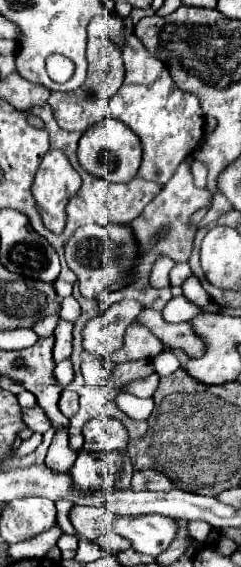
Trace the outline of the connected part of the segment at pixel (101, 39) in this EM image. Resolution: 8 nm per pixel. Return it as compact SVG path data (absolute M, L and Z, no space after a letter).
M93 17L89 27L87 27L87 53L89 53L89 71L83 87L75 89L73 93L51 93L49 105L53 107L55 119L61 129L65 131L79 131L83 133L97 121L107 117L107 105L109 99L115 95L115 91L123 83L123 59L121 59L121 47L111 41L109 37L109 27L107 27L107 17Z

